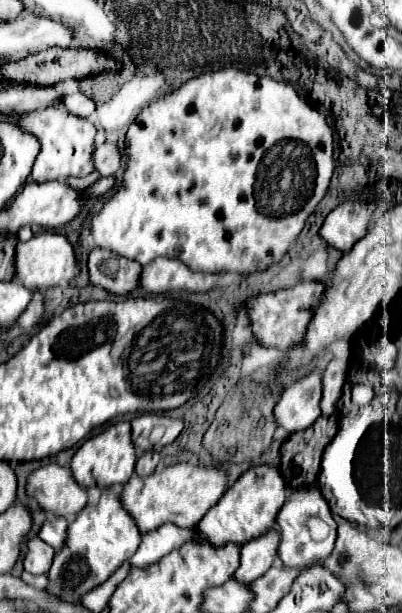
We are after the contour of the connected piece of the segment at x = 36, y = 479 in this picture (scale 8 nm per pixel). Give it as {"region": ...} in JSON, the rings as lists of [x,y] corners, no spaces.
{"region":[[[46,465],[28,477],[26,493],[34,497],[42,509],[74,519],[88,503],[88,491],[76,483],[72,471],[62,465]]]}

